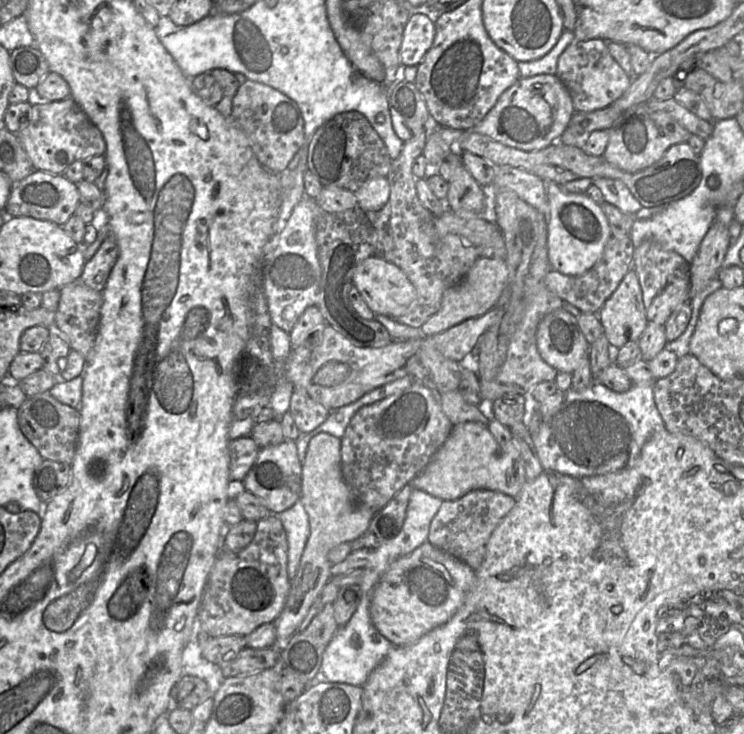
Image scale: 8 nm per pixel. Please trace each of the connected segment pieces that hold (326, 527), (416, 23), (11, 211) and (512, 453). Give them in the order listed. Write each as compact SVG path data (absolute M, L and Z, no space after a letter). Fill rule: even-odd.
M319 433L308 445L302 463L302 484L300 500L308 514L310 536L302 554L295 577L291 580L289 595L284 608L273 622L276 627L276 647L287 643L295 634L310 607L331 579L332 563L328 559L331 549L343 542L351 542L362 536L369 527L376 512L357 506L350 496L341 470L341 439L329 433Z
M413 11L402 36L401 65L418 66L431 48L434 37L435 21L422 12Z
M34 170L22 181L13 185L4 214L6 218L32 217L52 221L62 226L74 215L79 203L80 194L77 185L68 180L63 174Z
M465 422L453 426L446 441L410 484L413 489L447 501L459 499L473 490L497 491L517 498L526 481L524 462L515 441L500 446L487 426Z

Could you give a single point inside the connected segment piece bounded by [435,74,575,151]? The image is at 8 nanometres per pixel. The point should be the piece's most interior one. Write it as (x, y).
(532, 114)

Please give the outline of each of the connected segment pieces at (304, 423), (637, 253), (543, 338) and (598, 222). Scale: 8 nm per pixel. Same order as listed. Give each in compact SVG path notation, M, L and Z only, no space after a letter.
M296 388L291 396L289 411L302 434L320 426L330 413L330 410L313 400L303 389Z
M653 239L634 249L632 269L637 273L648 322L665 325L672 312L691 300L690 264L679 254L667 251Z
M558 309L541 320L536 343L544 362L558 372L569 374L577 369L589 352L589 344L577 319L564 309Z
M543 181L547 197L547 254L553 270L566 276L580 276L601 258L611 229L602 206L586 194L566 192L553 181Z

